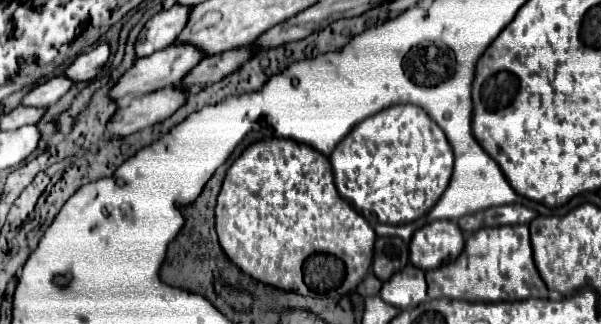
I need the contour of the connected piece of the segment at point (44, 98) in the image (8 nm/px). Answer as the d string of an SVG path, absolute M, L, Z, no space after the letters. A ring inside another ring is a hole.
M64 76L58 78L50 78L38 86L34 86L24 98L22 104L24 106L34 106L34 108L48 108L50 104L58 102L60 96L64 96L68 92L68 88L72 86L72 82Z

